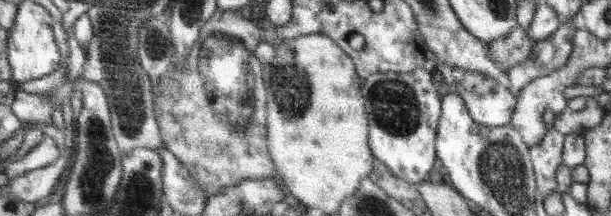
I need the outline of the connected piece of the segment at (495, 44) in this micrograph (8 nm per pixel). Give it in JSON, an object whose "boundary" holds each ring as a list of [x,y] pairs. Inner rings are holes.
{"boundary":[[[517,25],[506,37],[491,39],[485,43],[489,47],[489,54],[508,73],[516,64],[529,58],[528,54],[536,41],[529,38],[527,29]]]}

